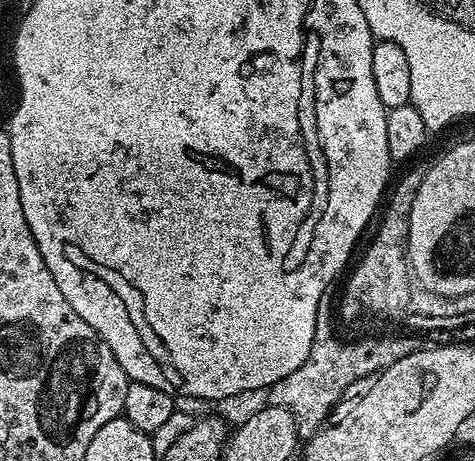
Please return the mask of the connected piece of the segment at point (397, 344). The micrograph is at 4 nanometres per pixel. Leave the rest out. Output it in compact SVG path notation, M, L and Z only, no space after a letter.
M326 295L319 299L315 335L307 359L295 371L291 371L291 375L279 379L267 390L268 404L291 411L298 438L301 439L311 438L323 428L330 420L329 412L336 407L337 400L356 381L364 382L372 378L381 370L391 367L391 363L399 363L399 359L411 355L423 345L423 341L417 337L361 337L358 341L344 341L333 330L335 301L331 297Z

